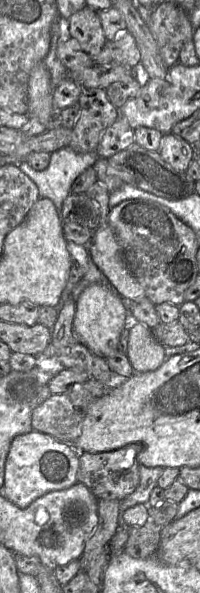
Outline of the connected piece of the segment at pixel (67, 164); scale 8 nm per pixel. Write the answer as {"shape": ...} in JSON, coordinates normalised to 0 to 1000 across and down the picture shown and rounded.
{"shape":[[[350,246],[305,250],[255,258],[245,280],[215,288],[165,285],[135,273],[85,277],[90,283],[150,300],[195,320],[200,334],[250,336],[285,351],[320,381],[310,368],[310,346],[320,337],[355,327],[355,314],[380,300],[410,293],[435,283],[470,282],[495,263],[480,258],[395,258]]]}

